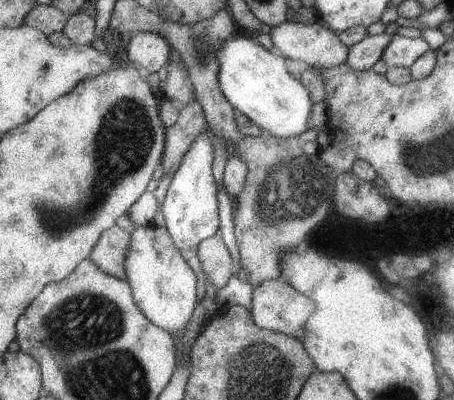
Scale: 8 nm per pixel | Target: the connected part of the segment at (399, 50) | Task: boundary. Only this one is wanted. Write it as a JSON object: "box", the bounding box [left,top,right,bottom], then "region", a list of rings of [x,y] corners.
{"box":[382,34,430,69],"region":[[[394,34],[388,47],[384,49],[382,59],[389,67],[405,67],[408,69],[414,62],[430,50],[430,46],[424,38],[407,38]]]}

